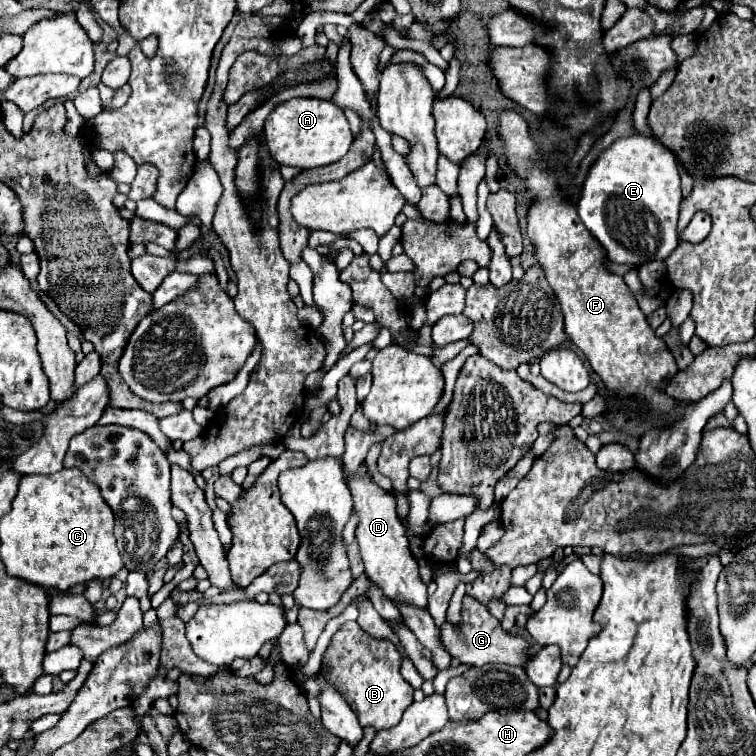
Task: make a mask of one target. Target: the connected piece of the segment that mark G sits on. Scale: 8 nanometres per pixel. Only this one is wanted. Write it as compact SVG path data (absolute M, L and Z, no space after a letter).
M464 596L464 602L462 602L460 626L450 626L450 622L446 620L442 626L438 626L438 630L440 630L440 642L444 650L448 650L450 656L458 658L460 662L468 662L474 666L484 666L494 662L524 666L528 660L528 654L526 654L528 644L520 636L512 636L506 630L502 630L500 622L488 612L488 608L470 596Z

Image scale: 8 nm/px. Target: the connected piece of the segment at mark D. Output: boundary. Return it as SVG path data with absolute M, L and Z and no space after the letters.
M362 462L358 470L346 474L344 478L354 496L354 514L358 516L356 540L360 546L360 556L368 578L372 578L372 582L376 582L390 600L426 608L428 606L426 584L422 584L418 576L418 562L412 558L406 528L396 512L396 498L374 482L366 462Z

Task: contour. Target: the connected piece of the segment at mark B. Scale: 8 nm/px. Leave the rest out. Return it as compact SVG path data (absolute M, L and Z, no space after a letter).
M346 622L332 636L322 660L328 666L328 680L352 706L360 726L372 726L376 730L392 728L400 722L402 712L412 704L414 688L400 676L400 654L396 646L390 640L370 636L358 626L358 622Z

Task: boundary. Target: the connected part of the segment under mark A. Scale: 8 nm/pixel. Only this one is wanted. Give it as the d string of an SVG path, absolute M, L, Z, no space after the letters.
M292 98L278 104L266 118L264 136L270 156L280 166L298 166L302 170L338 162L354 140L344 110L334 102L320 98Z

